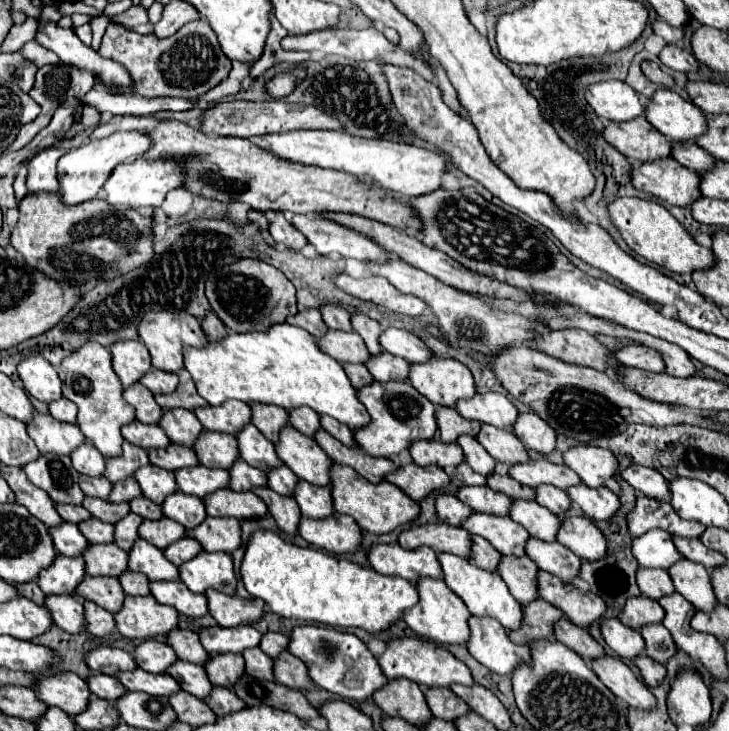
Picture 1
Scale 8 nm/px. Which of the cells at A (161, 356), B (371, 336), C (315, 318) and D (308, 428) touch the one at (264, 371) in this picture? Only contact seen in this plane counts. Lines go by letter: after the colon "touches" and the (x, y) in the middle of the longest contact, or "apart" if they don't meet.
A: touches (191, 347)
B: apart
C: touches (302, 329)
D: touches (308, 407)

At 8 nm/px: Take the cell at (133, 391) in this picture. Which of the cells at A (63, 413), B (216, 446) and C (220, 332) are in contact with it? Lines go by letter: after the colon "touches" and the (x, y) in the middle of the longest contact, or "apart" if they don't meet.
A: apart
B: apart
C: apart

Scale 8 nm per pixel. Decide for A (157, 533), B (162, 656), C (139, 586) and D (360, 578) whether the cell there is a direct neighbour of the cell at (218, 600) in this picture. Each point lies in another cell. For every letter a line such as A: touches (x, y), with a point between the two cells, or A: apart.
A: apart
B: apart
C: apart
D: touches (261, 599)

